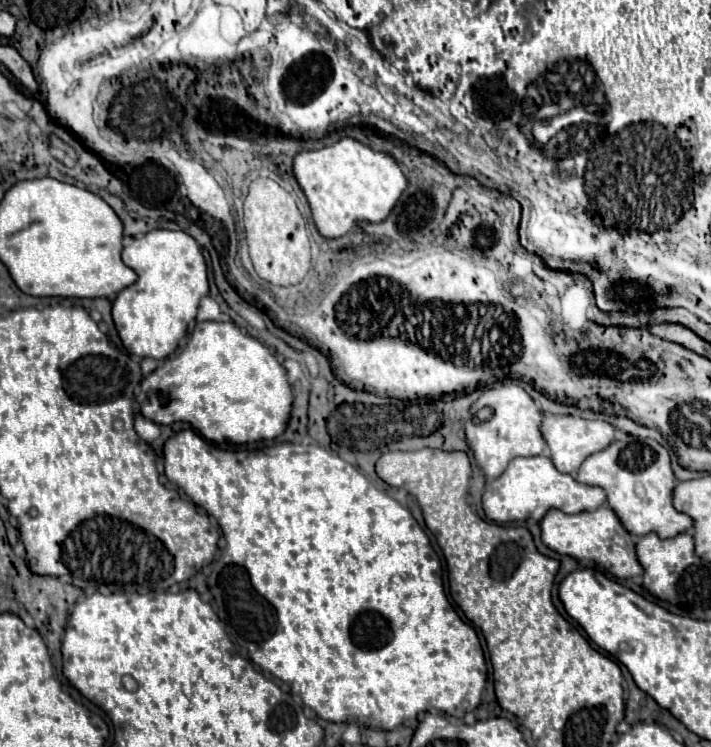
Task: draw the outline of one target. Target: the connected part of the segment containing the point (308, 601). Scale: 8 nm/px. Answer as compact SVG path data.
M181 430L165 442L163 466L167 480L179 486L197 506L201 506L219 522L227 542L227 548L223 548L221 556L217 556L217 564L213 562L213 570L207 578L207 586L213 594L215 614L219 614L219 620L227 626L231 642L245 648L249 652L249 658L261 670L289 684L291 692L303 698L303 704L327 722L357 722L363 728L393 730L395 726L403 724L403 720L429 710L437 710L453 718L463 718L465 710L471 712L479 704L487 678L485 656L477 632L467 626L449 606L443 590L439 558L433 552L427 534L421 530L411 512L391 498L391 486L378 477L376 470L375 478L371 478L359 470L359 464L351 464L339 458L339 454L335 454L331 448L328 450L331 454L317 444L303 446L291 442L257 450L257 454L253 450L223 450L217 444L195 434L193 430Z

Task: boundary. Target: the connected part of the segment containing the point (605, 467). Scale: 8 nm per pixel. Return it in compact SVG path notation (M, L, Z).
M623 434L605 450L599 450L585 458L581 468L577 470L575 480L603 488L609 508L633 536L657 532L659 538L673 538L685 530L691 530L691 518L677 512L671 504L675 476L671 470L669 452L655 440Z

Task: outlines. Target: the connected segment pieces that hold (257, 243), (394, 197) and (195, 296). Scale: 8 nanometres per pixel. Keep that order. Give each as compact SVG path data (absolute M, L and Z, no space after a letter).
M257 178L245 196L245 234L255 272L275 286L297 286L311 268L305 218L287 190L269 178Z
M341 138L321 150L299 152L293 160L293 174L311 204L313 220L323 238L341 238L353 230L357 220L381 222L407 188L401 164L353 138Z
M151 230L141 238L135 238L131 244L123 248L123 262L135 270L137 282L123 288L117 298L113 300L113 322L115 330L121 338L121 344L139 358L167 358L179 344L179 340L187 332L187 324L195 320L199 300L209 292L207 284L207 266L203 260L203 254L199 250L199 244L185 232L177 230Z

